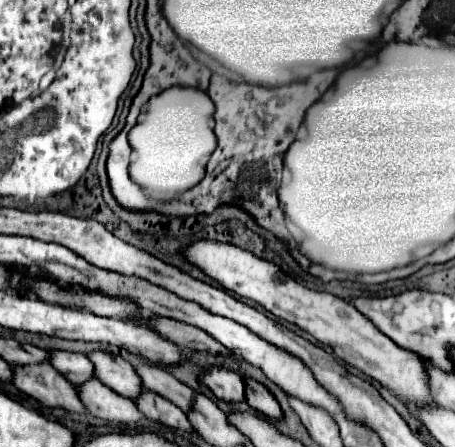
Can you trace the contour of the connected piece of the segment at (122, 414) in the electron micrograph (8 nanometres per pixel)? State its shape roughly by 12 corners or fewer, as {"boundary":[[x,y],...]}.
{"boundary":[[98,379],[78,393],[86,409],[116,425],[146,419],[132,399]]}

